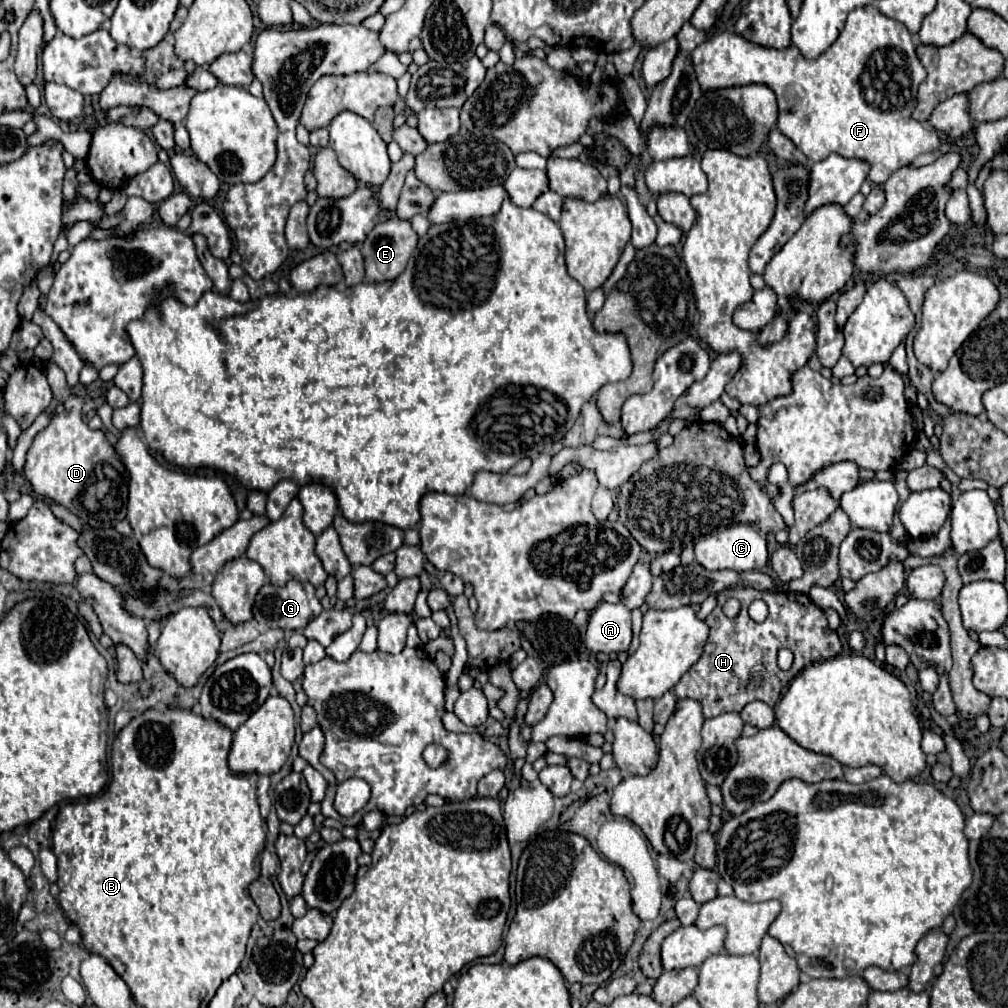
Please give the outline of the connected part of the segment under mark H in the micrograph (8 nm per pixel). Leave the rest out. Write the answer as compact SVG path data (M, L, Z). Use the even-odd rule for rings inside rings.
M729 587L717 595L717 607L713 613L705 619L709 625L709 639L703 647L703 655L699 661L679 679L679 683L673 687L673 693L677 699L695 699L701 703L703 717L717 717L727 711L741 711L747 703L759 699L767 705L775 705L781 697L781 691L789 685L789 681L809 667L815 661L827 661L843 651L843 643L837 635L837 631L829 629L827 617L823 609L819 609L809 595L803 593L783 593L783 591L757 591L747 587ZM735 597L741 603L741 611L737 617L727 617L723 613L723 603ZM753 599L763 599L769 607L769 615L763 623L755 623L747 615L747 607ZM781 647L787 647L793 651L795 661L789 671L783 671L777 665L777 653ZM757 665L765 665L765 681L757 687L749 683L749 673Z

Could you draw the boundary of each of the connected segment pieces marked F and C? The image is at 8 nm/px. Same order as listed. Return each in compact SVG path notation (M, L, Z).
M859 7L851 11L839 39L815 61L803 59L799 49L793 45L783 51L765 49L743 41L743 37L731 31L721 29L709 41L697 45L691 51L691 63L703 91L751 83L767 85L777 95L779 103L777 129L789 137L809 161L823 161L829 153L867 161L871 167L869 179L875 185L883 185L893 171L907 167L921 153L937 151L941 147L937 131L911 117L913 109L917 107L917 89L927 75L915 53L915 39L903 23L885 17L875 7Z
M735 523L723 529L715 529L713 533L701 535L694 545L695 560L709 571L717 569L733 569L733 571L753 571L763 569L769 561L766 538L759 535L751 524Z

